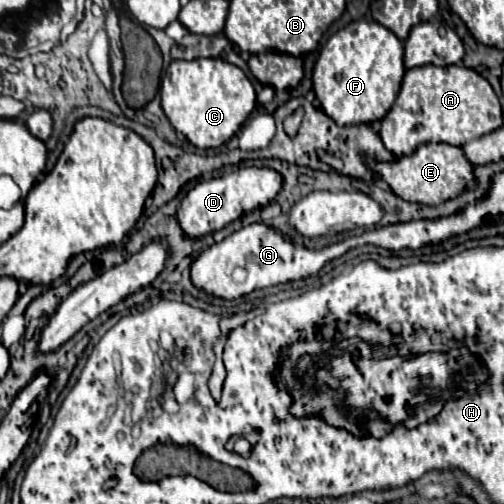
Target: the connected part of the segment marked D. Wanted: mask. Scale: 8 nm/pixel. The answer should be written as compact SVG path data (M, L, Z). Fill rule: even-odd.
M239 167L230 175L223 174L216 179L202 181L182 199L178 209L178 225L182 225L182 233L186 233L186 237L204 237L206 233L214 233L242 215L266 207L276 199L282 183L282 175L268 167Z

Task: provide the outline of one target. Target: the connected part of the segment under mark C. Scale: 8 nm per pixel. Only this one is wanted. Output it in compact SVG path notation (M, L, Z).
M224 59L172 61L160 85L160 99L170 125L198 149L212 149L230 141L256 105L254 87L244 71Z

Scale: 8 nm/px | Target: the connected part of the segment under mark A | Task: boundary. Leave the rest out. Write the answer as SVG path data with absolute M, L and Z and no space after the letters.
M424 65L406 71L396 103L382 119L380 139L390 153L402 157L412 155L418 145L424 143L442 141L450 145L466 145L466 141L492 133L500 125L503 125L500 101L492 85L480 73L462 65Z

